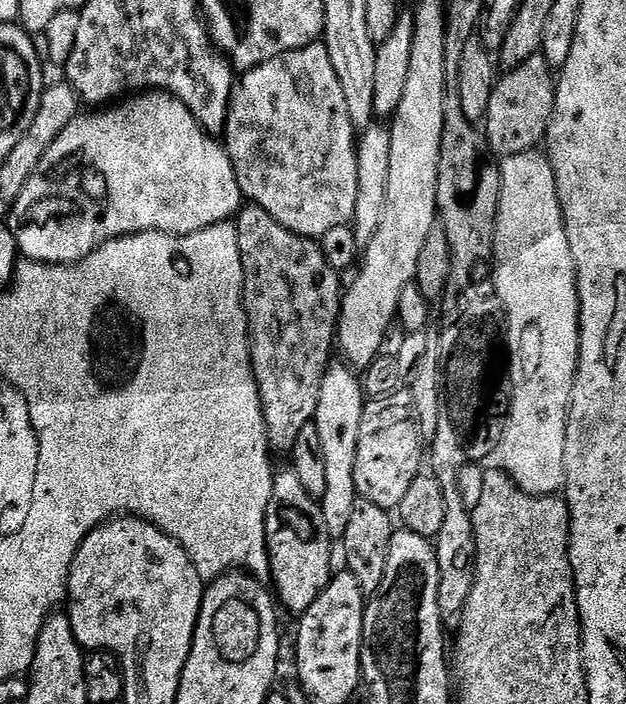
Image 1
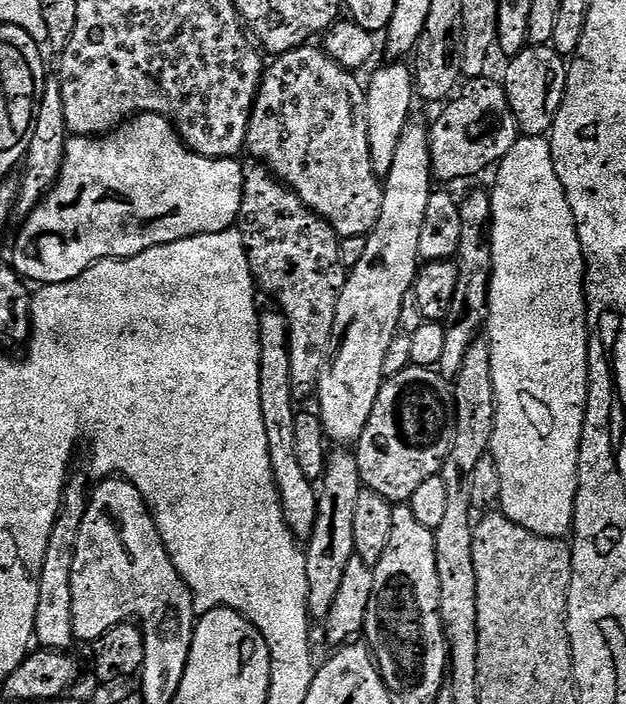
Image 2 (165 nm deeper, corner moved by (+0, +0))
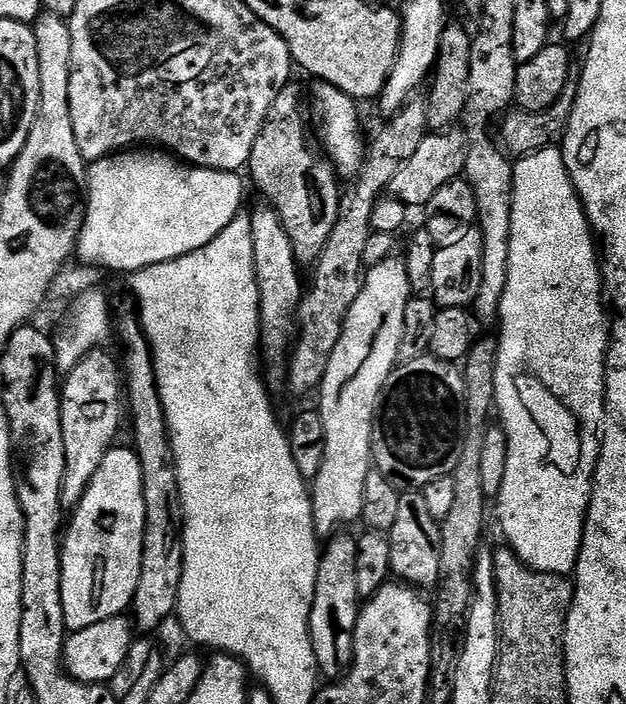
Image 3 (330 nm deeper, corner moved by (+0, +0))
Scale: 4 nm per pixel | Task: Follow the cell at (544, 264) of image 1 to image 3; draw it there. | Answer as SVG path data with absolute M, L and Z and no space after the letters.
M559 147L543 148L529 156L519 157L512 169L514 174L514 202L510 222L510 266L506 278L506 290L502 294L502 306L498 317L498 343L496 346L496 399L495 411L500 412L499 427L504 429L508 439L506 458L506 478L502 478L500 503L500 528L504 531L507 547L527 568L535 572L545 572L555 576L571 577L576 570L580 548L584 545L584 520L588 516L588 503L592 497L592 479L596 473L596 463L600 457L600 441L604 422L604 375L610 339L610 324L604 321L606 301L602 295L602 264L598 259L598 248L594 243L594 233L588 226L588 215L580 205L580 196L572 184L566 170L564 153Z

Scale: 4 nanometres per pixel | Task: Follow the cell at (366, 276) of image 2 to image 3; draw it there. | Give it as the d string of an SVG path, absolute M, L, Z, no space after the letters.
M393 258L368 268L364 273L362 290L358 298L354 298L354 306L350 306L348 311L344 329L338 338L338 346L334 346L334 354L330 354L330 366L326 366L324 381L320 383L318 389L320 395L318 411L326 426L326 454L322 458L322 470L318 470L316 479L310 484L312 517L317 537L331 538L341 530L347 529L344 528L347 524L357 523L360 520L362 489L366 486L366 474L374 468L372 423L376 417L382 386L386 386L386 378L390 378L392 369L400 360L398 346L402 342L402 322L406 318L408 301L413 299L413 296L403 259Z

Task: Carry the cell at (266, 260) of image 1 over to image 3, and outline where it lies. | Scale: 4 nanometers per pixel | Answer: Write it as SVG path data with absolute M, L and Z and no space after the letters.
M289 82L274 98L270 110L266 110L266 118L262 122L262 130L258 130L258 138L254 142L254 150L250 150L250 158L246 169L252 175L252 184L265 196L267 207L278 214L286 234L290 234L290 246L294 246L296 263L301 266L315 265L316 260L326 250L326 242L330 242L330 230L338 222L340 209L341 185L336 185L338 173L332 167L332 161L325 158L319 151L312 149L308 141L308 120L306 100L300 97L300 88L296 82Z

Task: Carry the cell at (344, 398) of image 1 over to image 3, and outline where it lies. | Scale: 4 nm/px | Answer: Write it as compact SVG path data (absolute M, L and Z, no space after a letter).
M337 534L323 545L318 566L318 578L314 586L314 602L310 610L310 642L314 646L314 658L325 681L335 682L350 670L354 658L354 630L362 607L362 597L358 594L358 546L357 537Z

